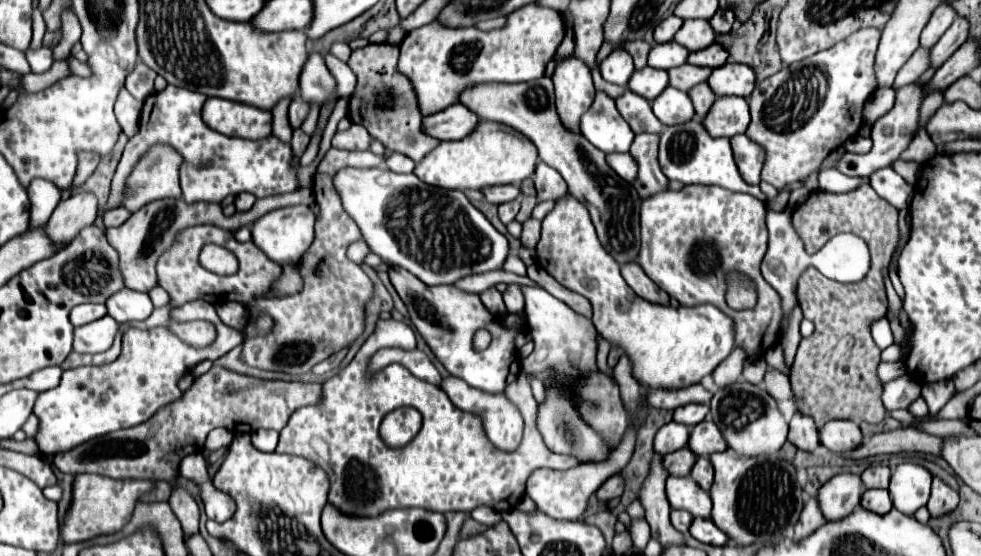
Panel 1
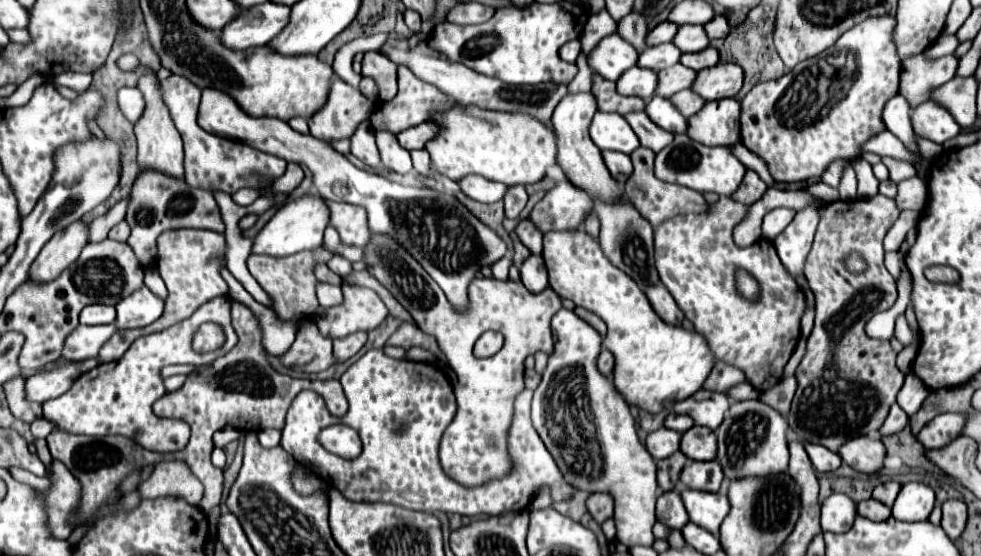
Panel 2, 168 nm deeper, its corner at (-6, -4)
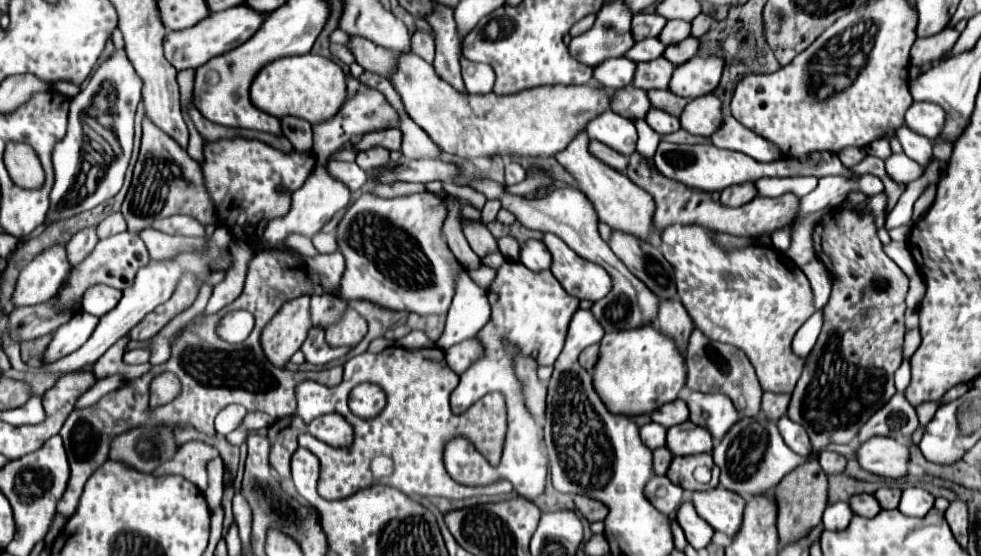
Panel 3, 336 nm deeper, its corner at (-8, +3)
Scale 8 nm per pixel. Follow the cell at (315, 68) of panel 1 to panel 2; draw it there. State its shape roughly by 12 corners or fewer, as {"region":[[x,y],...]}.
{"region":[[333,76],[327,102],[309,118],[311,136],[349,138],[373,100]]}

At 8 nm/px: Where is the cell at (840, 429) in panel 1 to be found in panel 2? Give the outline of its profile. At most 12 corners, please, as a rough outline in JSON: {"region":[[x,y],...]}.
{"region":[[869,436],[847,440],[839,456],[855,470],[881,468],[885,446]]}

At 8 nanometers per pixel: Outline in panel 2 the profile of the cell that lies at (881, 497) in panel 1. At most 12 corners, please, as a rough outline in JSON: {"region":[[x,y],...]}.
{"region":[[873,498],[859,502],[859,516],[883,522],[891,508]]}

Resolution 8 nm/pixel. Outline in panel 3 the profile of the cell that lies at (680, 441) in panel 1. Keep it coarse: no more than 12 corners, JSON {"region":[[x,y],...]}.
{"region":[[655,423],[639,429],[641,441],[649,449],[665,445],[667,429]]}

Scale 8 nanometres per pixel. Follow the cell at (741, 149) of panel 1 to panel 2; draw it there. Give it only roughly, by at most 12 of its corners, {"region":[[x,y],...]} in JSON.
{"region":[[747,170],[733,194],[743,204],[753,204],[767,186],[755,170]]}

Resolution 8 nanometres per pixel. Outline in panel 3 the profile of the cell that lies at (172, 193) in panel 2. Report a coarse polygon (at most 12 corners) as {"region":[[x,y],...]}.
{"region":[[143,121],[121,213],[131,233],[171,215],[217,223],[199,163]]}

